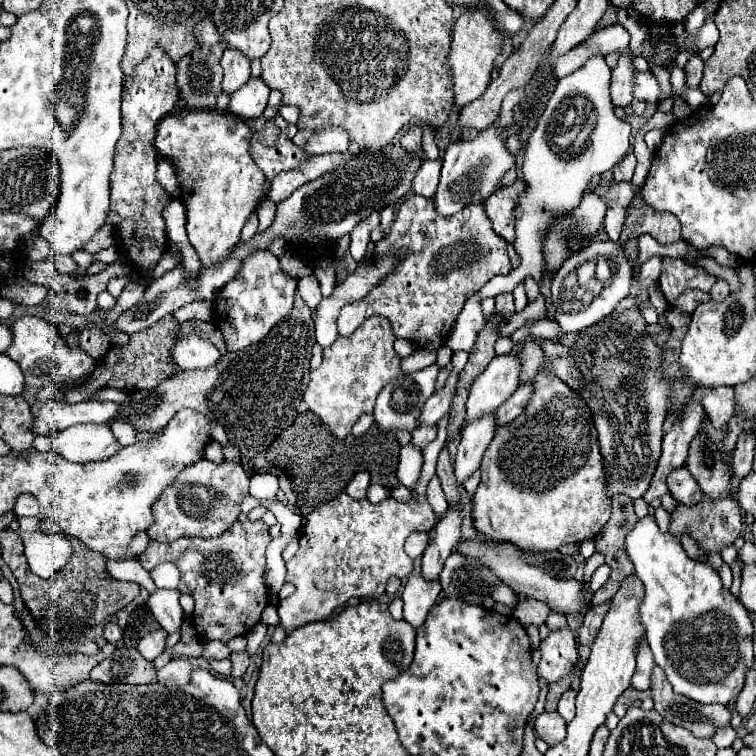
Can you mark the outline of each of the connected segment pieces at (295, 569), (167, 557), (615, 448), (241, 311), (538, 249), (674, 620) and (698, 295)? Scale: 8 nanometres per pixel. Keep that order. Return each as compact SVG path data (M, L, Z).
M443 416L437 422L437 438L423 448L423 466L417 484L411 488L411 500L399 502L385 498L379 504L371 504L367 498L353 500L343 492L305 516L299 550L287 562L287 582L295 586L295 592L277 606L279 626L285 634L309 622L327 620L333 610L345 606L349 598L379 598L391 576L403 580L411 574L413 560L403 552L403 544L409 534L429 530L437 522L437 514L427 502L425 488L435 474L437 456L445 446L447 420L449 416Z
M263 520L235 522L225 534L213 540L179 538L169 544L151 540L149 548L137 556L145 570L161 562L173 562L181 570L181 582L195 598L195 628L207 640L229 642L235 636L249 632L269 604L265 586L265 548L271 542L269 526Z
M629 308L617 318L605 318L593 328L587 328L579 334L575 344L571 346L571 354L565 358L551 360L553 372L563 378L573 390L581 394L581 398L593 408L601 452L605 456L605 468L609 472L609 496L625 492L635 498L643 498L649 488L651 476L657 468L657 460L661 456L661 426L667 416L667 402L669 402L669 384L661 374L663 350L655 346L653 338L645 334L645 320L639 308Z
M259 250L257 254L245 258L241 272L217 294L215 300L215 322L223 332L229 352L239 352L255 342L259 342L267 332L285 318L293 308L297 280L285 274L279 260L269 250Z
M591 56L585 66L581 66L579 70L575 70L573 74L569 74L569 76L565 76L565 78L561 78L561 80L557 82L557 86L555 86L555 90L553 90L553 94L551 94L547 106L545 106L543 114L541 114L539 120L537 120L537 126L535 126L533 134L529 136L529 142L527 142L525 154L523 154L523 168L521 168L521 172L523 172L523 178L525 178L525 192L517 198L517 204L515 204L515 220L517 220L517 222L515 222L515 242L513 242L515 252L517 252L517 256L519 256L519 266L517 266L517 270L511 270L507 276L495 276L495 278L491 278L489 284L487 284L487 290L489 290L489 286L493 288L493 290L489 292L489 296L497 296L497 294L501 294L501 292L513 292L515 286L517 286L521 280L525 280L527 276L533 276L537 282L541 282L541 278L543 278L543 266L545 266L545 264L543 264L543 244L545 244L545 238L547 238L549 228L551 228L557 220L561 220L563 216L567 216L569 212L573 212L573 208L579 206L579 202L581 202L581 198L583 198L583 192L587 190L587 186L589 186L589 182L591 182L593 176L605 174L607 170L611 170L611 168L627 154L627 150L629 150L629 124L627 124L625 120L617 118L617 114L615 114L615 106L613 106L611 96L609 96L609 78L611 78L611 68L605 64L605 58L603 58L603 56Z
M655 518L639 520L625 546L635 564L635 574L645 584L645 600L641 602L645 638L673 690L701 704L735 700L745 684L747 670L755 662L753 624L747 610L723 588L711 564L691 560L673 534L659 532Z
M685 290L681 294L681 298L677 300L677 308L681 312L687 312L687 314L693 314L693 310L701 304L701 302L707 302L711 300L711 296L707 292L701 292L701 290Z

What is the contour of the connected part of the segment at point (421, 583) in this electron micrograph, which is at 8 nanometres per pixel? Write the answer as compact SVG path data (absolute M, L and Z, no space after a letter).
M411 574L403 586L403 618L413 626L419 628L423 624L429 608L435 604L441 592L439 580L427 580L421 574Z

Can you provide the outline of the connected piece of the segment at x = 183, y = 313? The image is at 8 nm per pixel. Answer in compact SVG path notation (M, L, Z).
M207 300L191 302L183 308L179 308L177 312L173 312L173 316L179 322L185 322L185 320L205 320L205 322L209 322L211 320L211 308L213 308L213 304L207 302Z

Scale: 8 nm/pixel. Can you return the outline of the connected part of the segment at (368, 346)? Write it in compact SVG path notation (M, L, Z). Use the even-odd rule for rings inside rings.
M371 316L351 336L337 336L337 340L325 348L321 366L311 372L305 402L337 438L347 436L361 414L373 412L379 390L401 372L401 358L395 354L393 342L395 336L389 320Z

